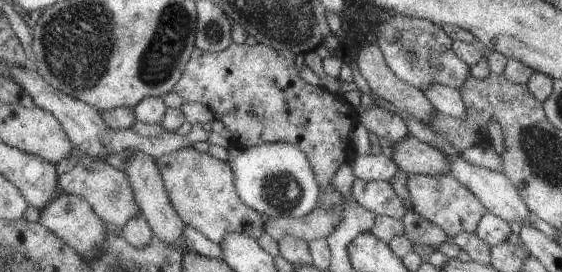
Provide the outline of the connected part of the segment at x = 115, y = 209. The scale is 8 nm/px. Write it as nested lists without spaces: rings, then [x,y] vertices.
[[[82,153],[76,166],[70,171],[58,175],[57,181],[61,191],[66,194],[77,194],[83,200],[88,201],[95,215],[105,224],[120,227],[125,220],[140,213],[126,175],[103,163],[99,158],[91,159]]]

